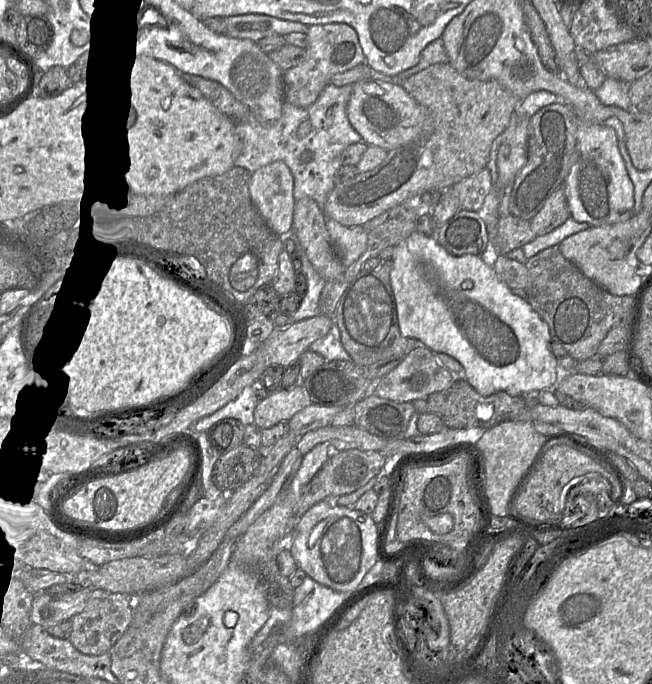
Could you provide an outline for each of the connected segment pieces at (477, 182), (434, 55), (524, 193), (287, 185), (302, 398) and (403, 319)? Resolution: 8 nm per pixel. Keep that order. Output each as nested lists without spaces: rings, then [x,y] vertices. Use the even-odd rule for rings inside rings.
[[[485,167],[474,175],[459,181],[453,186],[453,190],[459,199],[460,209],[478,212],[492,187],[490,171]]]
[[[438,38],[429,43],[421,52],[416,65],[399,73],[396,76],[387,76],[382,73],[374,72],[371,80],[383,81],[393,84],[400,84],[401,81],[411,77],[412,75],[426,69],[427,67],[437,63],[448,63],[447,56],[442,38]]]
[[[565,102],[547,105],[529,118],[528,159],[511,185],[511,215],[531,220],[546,201],[564,185],[576,149],[579,122],[580,118],[574,108]]]
[[[275,161],[251,174],[251,201],[266,225],[278,236],[291,234],[294,211],[294,178],[288,166]]]
[[[303,384],[292,388],[280,388],[259,401],[254,410],[254,424],[267,429],[279,422],[288,422],[311,401]]]
[[[414,231],[393,248],[390,284],[397,303],[401,334],[420,341],[433,353],[447,354],[456,359],[466,373],[466,381],[480,394],[496,392],[521,396],[553,389],[560,379],[558,360],[550,350],[549,327],[531,304],[513,294],[487,258],[479,255],[455,256],[441,246],[435,236]]]

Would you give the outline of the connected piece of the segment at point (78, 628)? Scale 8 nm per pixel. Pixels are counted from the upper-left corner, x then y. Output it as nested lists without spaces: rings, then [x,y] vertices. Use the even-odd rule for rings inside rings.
[[[92,589],[84,610],[70,619],[72,631],[69,641],[83,654],[100,655],[108,652],[131,624],[136,597]]]

